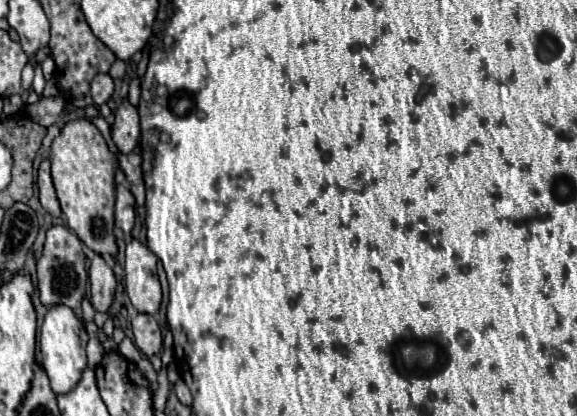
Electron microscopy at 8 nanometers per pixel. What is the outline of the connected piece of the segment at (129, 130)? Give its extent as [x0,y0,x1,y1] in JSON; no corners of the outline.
[112,97,140,153]

